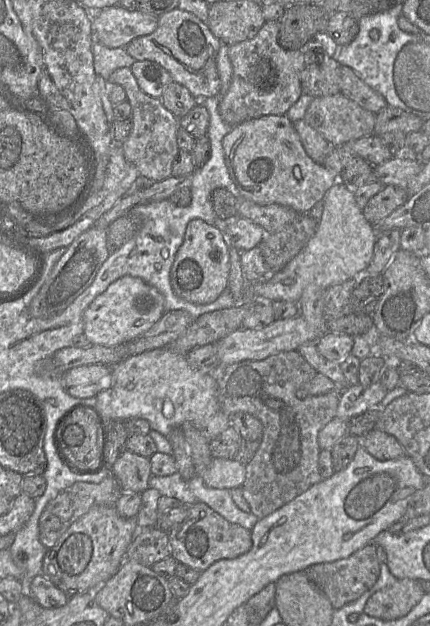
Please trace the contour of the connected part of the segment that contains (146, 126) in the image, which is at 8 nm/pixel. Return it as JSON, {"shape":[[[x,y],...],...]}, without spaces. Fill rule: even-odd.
{"shape":[[[122,67],[115,70],[108,82],[124,88],[127,101],[132,108],[129,118],[132,121],[132,130],[121,143],[125,159],[137,168],[142,179],[159,182],[172,176],[172,163],[179,152],[176,138],[176,132],[180,127],[178,118],[164,107],[159,98],[153,98],[141,90],[131,68]]]}

